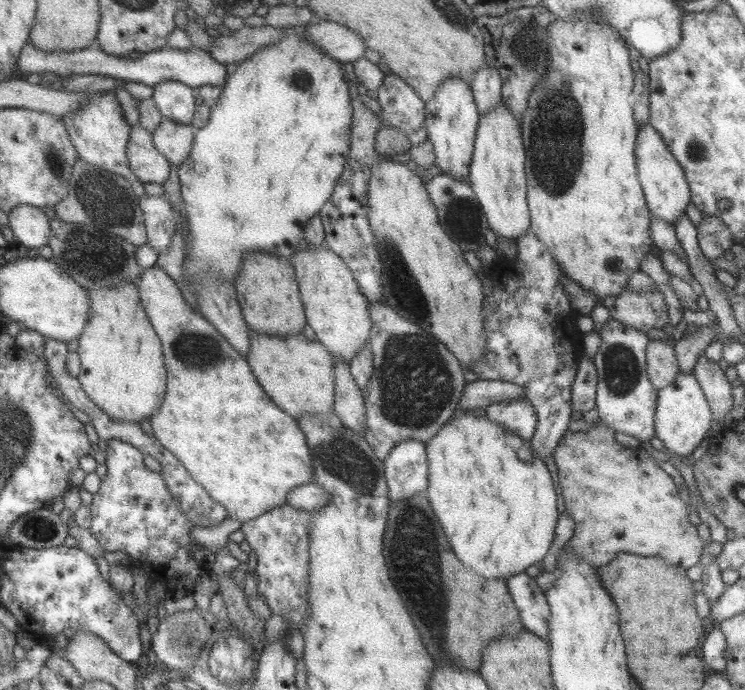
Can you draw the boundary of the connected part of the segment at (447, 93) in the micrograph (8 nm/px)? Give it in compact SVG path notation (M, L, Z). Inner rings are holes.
M447 77L441 85L435 89L433 98L424 102L425 106L425 130L427 139L433 145L435 153L434 164L439 172L449 175L460 181L468 180L469 163L473 156L474 138L479 122L477 105L473 101L469 85L459 77Z

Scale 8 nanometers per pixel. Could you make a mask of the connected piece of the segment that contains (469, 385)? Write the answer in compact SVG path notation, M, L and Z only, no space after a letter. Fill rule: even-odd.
M469 377L459 397L459 411L481 411L496 402L525 397L523 390L513 382Z

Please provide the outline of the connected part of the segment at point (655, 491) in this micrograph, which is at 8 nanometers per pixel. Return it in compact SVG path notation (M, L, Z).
M591 426L585 431L572 432L567 429L567 432L563 434L555 450L553 451L553 462L555 463L557 474L558 474L558 485L561 489L561 495L564 499L564 511L573 519L574 522L574 533L567 542L565 542L561 554L556 558L556 563L561 563L565 559L565 553L573 555L573 557L579 557L583 561L587 561L589 565L593 567L600 567L601 565L606 565L617 553L627 553L634 554L642 557L661 557L665 559L669 565L675 565L681 569L691 568L691 566L699 563L699 558L701 558L701 553L703 551L708 552L714 558L722 550L722 544L712 539L708 541L703 541L697 535L696 527L687 519L687 508L681 498L679 498L679 491L676 488L673 480L667 473L665 473L660 466L655 462L655 459L644 450L643 448L633 448L625 447L615 440L614 431L609 429L607 426Z

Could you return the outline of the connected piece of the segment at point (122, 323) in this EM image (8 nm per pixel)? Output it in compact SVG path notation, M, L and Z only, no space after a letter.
M124 280L108 288L91 288L87 291L89 299L89 319L77 338L76 354L81 370L76 379L85 395L105 411L111 419L129 423L141 423L142 418L151 420L165 397L166 368L162 356L162 347L156 332L152 329L148 316L139 302L137 282Z

